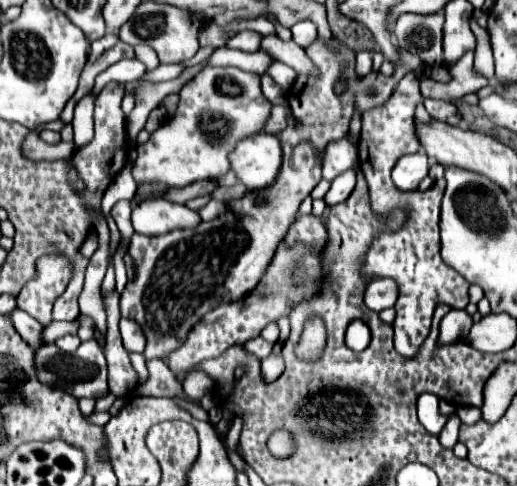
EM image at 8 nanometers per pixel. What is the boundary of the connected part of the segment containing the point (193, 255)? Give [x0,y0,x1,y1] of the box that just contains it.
[122,39,422,361]

